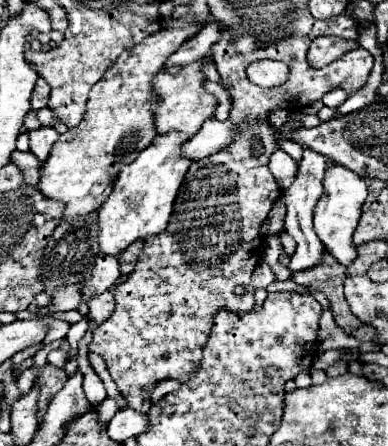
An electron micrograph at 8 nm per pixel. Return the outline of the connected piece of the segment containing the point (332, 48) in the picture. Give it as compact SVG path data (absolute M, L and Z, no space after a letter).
M317 36L311 42L307 60L309 64L313 64L313 68L323 68L325 64L341 58L345 52L357 48L359 44L355 40L345 40L345 38L337 38L337 36Z

